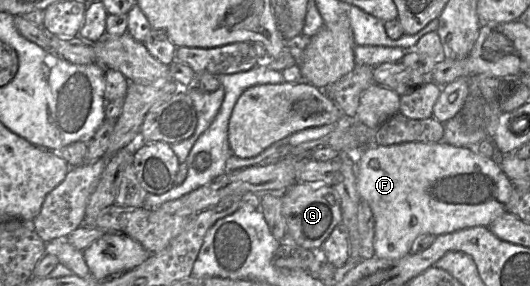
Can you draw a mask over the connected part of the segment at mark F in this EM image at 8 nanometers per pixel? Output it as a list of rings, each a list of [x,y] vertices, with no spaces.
[[[416,141],[365,147],[356,155],[356,184],[361,201],[370,206],[374,216],[375,257],[387,260],[400,259],[411,253],[413,242],[423,235],[439,236],[476,226],[488,227],[507,211],[514,189],[495,159],[467,147]]]

